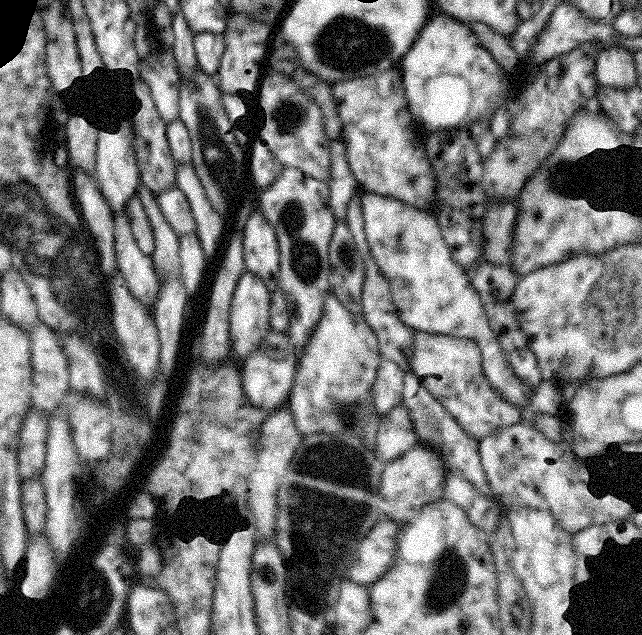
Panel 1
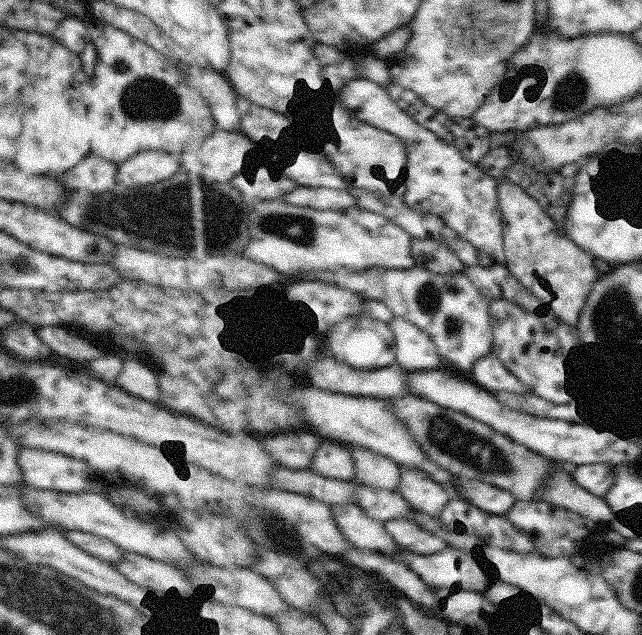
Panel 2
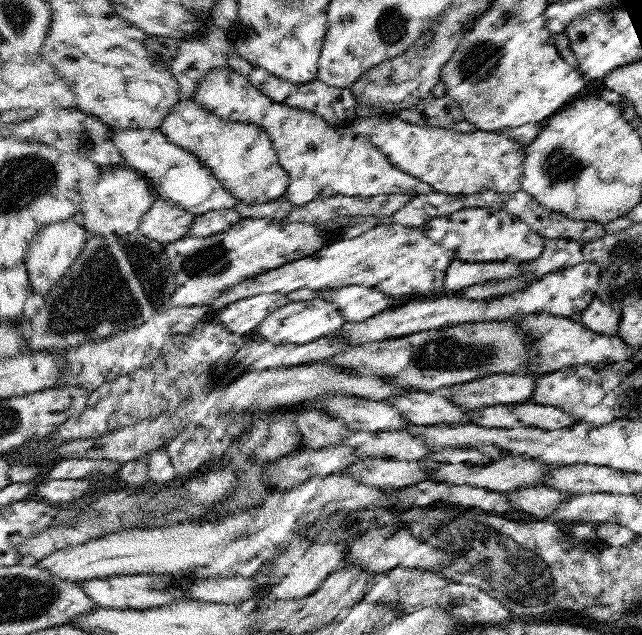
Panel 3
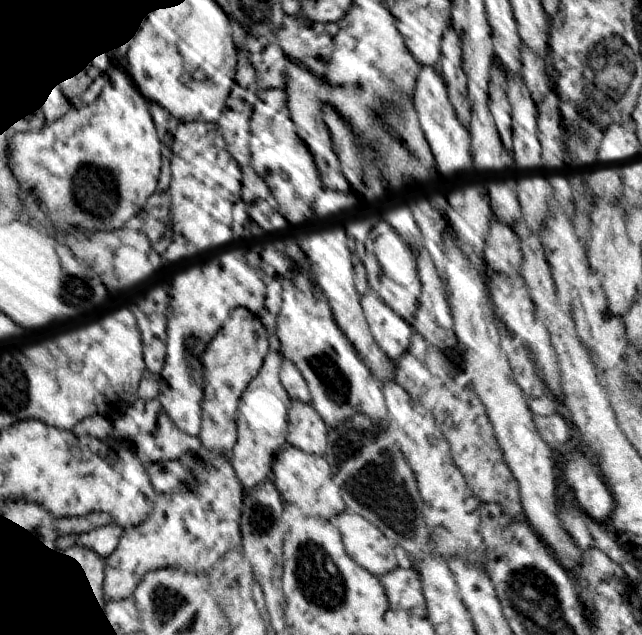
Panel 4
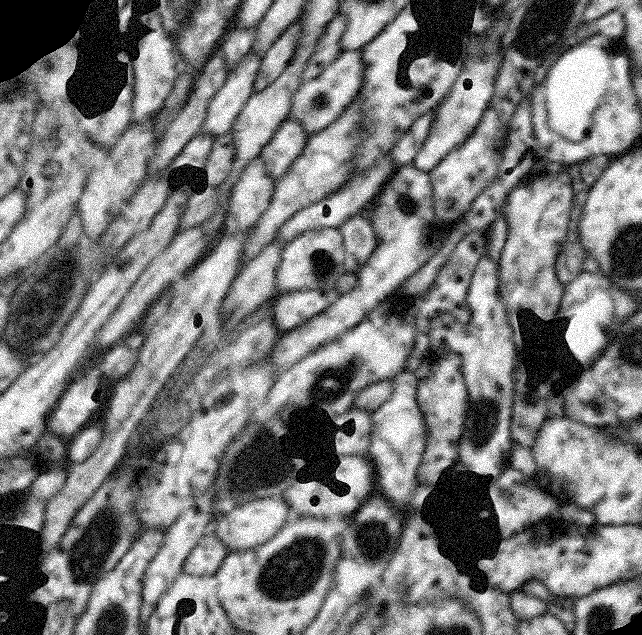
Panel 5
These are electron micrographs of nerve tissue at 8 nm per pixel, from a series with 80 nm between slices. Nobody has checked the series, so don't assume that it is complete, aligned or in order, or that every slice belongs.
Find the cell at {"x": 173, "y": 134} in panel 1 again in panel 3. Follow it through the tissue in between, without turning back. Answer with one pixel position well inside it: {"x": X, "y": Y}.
{"x": 506, "y": 387}

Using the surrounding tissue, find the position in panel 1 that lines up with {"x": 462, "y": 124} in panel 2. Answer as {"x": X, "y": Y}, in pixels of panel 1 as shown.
{"x": 505, "y": 291}

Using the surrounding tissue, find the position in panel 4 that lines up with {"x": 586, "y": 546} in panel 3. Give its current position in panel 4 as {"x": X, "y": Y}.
{"x": 561, "y": 5}

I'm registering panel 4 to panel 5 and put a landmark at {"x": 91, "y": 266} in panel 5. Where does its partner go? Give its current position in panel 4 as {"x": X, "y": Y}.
{"x": 607, "y": 339}

